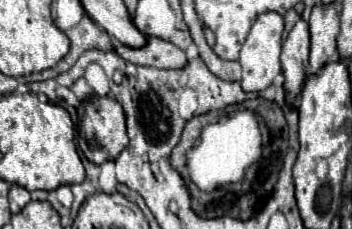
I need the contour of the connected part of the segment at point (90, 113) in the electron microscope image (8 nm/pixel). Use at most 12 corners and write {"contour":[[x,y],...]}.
{"contour":[[88,96],[78,146],[92,164],[128,146],[122,106]]}

